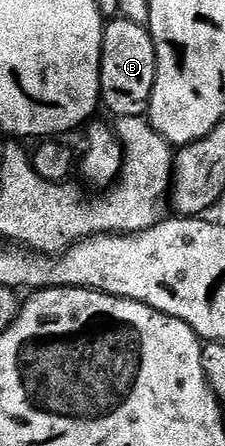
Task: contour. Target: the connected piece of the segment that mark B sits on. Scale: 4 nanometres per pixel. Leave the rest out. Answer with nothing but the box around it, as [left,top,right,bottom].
[101,17,157,117]

